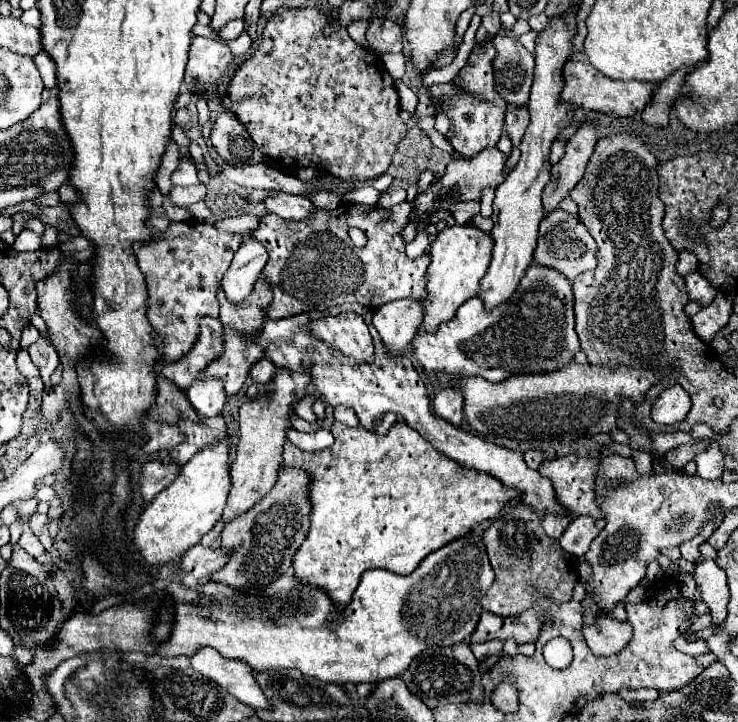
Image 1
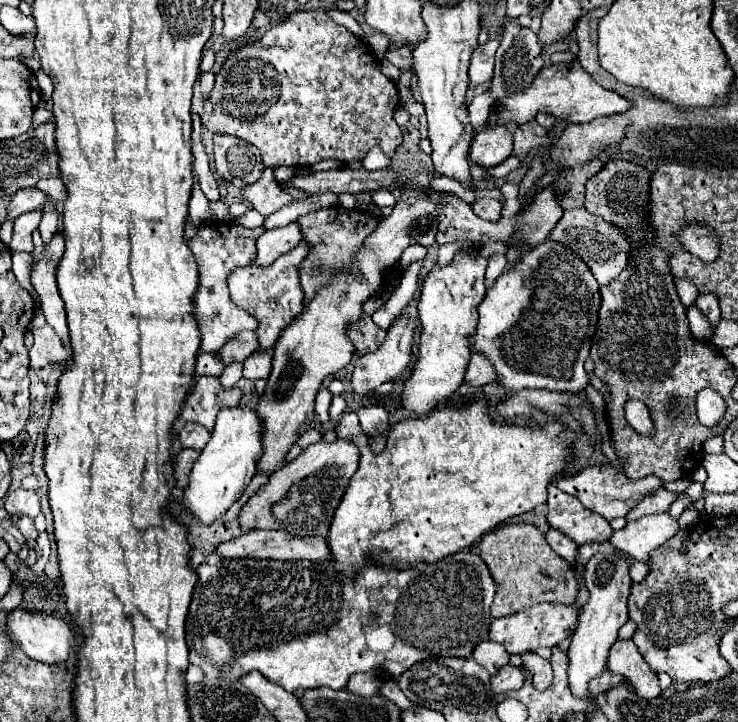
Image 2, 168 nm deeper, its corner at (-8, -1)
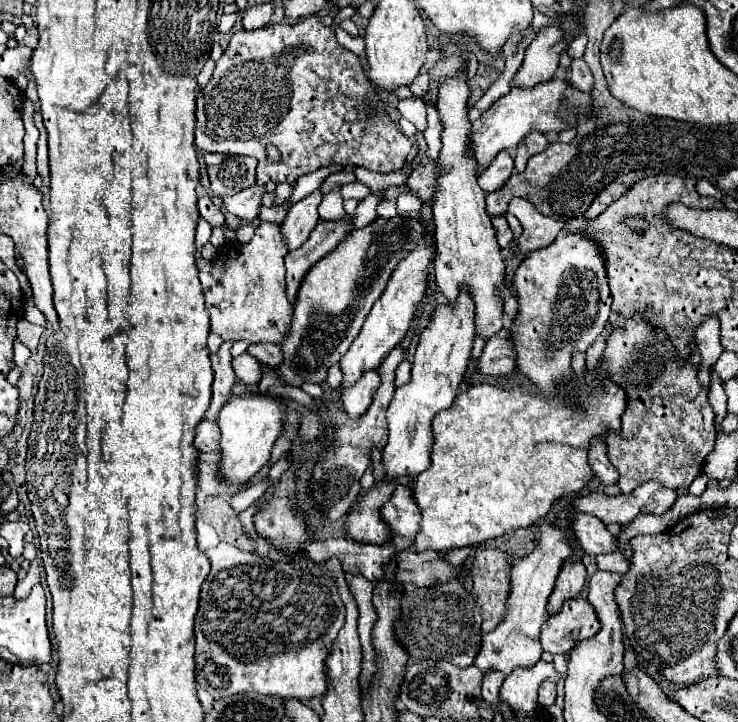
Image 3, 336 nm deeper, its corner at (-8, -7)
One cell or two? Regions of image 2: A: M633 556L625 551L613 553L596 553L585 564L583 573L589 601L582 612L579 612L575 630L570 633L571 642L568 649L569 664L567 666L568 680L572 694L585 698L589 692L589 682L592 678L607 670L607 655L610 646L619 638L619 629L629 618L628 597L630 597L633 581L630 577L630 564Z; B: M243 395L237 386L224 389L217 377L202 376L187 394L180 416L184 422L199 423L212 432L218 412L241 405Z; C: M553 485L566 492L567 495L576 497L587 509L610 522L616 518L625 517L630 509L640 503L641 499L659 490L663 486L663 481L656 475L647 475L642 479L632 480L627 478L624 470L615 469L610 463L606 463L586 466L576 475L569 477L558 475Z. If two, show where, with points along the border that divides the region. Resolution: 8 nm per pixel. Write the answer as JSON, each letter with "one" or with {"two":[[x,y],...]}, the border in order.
{"A":"one","B":"one","C":"one"}

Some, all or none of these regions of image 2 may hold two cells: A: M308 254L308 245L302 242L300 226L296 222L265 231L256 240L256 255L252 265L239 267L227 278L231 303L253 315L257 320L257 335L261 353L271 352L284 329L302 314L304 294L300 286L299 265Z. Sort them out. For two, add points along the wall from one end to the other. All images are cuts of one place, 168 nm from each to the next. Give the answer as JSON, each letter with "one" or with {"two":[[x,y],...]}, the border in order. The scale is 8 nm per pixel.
{"A":{"two":[[301,242],[281,254],[270,265],[257,266],[252,264]]}}

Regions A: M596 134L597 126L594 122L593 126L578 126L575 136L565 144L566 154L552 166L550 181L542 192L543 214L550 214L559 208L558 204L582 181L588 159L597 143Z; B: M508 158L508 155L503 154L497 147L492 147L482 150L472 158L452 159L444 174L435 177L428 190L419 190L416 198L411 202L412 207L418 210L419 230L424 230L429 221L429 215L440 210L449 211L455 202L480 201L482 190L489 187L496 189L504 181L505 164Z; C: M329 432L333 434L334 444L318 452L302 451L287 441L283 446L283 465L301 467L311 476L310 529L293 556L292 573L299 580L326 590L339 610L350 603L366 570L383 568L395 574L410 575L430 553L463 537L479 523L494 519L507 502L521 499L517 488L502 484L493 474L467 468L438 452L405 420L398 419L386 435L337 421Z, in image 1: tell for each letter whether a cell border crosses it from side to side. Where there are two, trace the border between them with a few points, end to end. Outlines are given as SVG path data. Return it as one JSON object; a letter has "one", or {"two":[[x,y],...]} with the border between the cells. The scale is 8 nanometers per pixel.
{"A":"one","B":"one","C":"one"}

